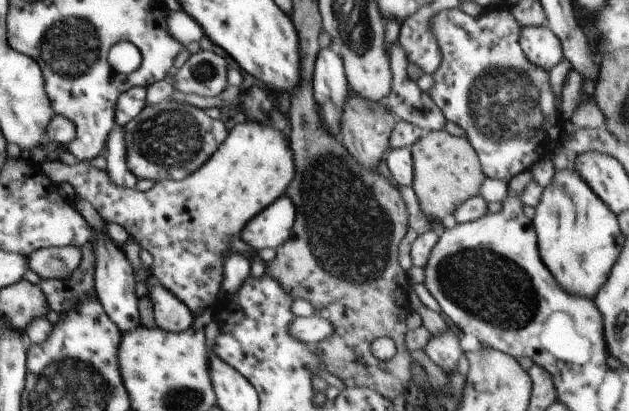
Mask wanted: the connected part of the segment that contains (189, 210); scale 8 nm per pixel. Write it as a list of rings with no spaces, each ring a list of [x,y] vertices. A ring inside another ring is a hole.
[[[247,119],[246,122],[236,124],[228,133],[225,142],[202,168],[183,180],[166,179],[157,182],[147,192],[117,186],[111,182],[105,170],[99,170],[85,161],[76,161],[73,166],[68,166],[59,160],[47,160],[40,167],[50,181],[55,184],[68,183],[74,189],[76,197],[90,202],[106,224],[121,225],[129,233],[129,237],[153,257],[153,265],[149,268],[151,276],[177,300],[181,300],[191,313],[199,310],[204,312],[222,299],[223,258],[231,250],[239,252],[249,261],[258,256],[257,251],[241,240],[241,230],[253,216],[287,192],[296,174],[295,158],[289,142],[281,130],[276,129],[269,121],[253,122]]]

